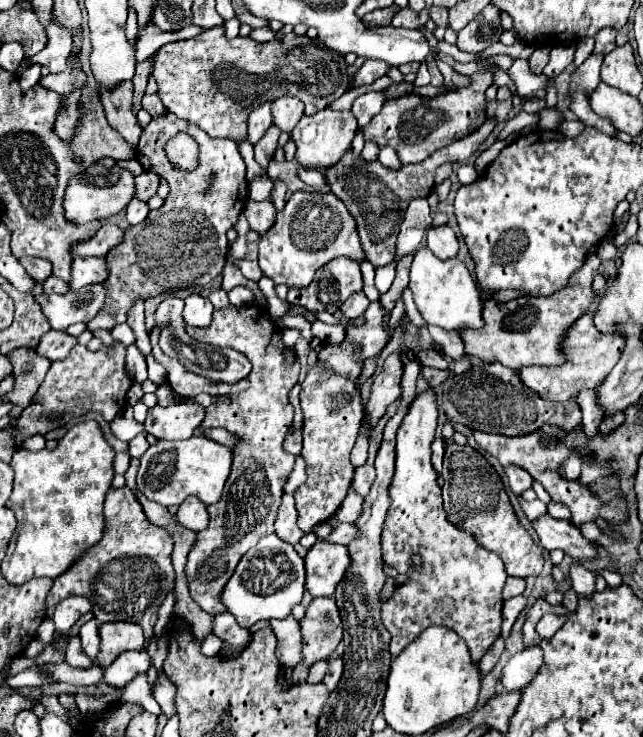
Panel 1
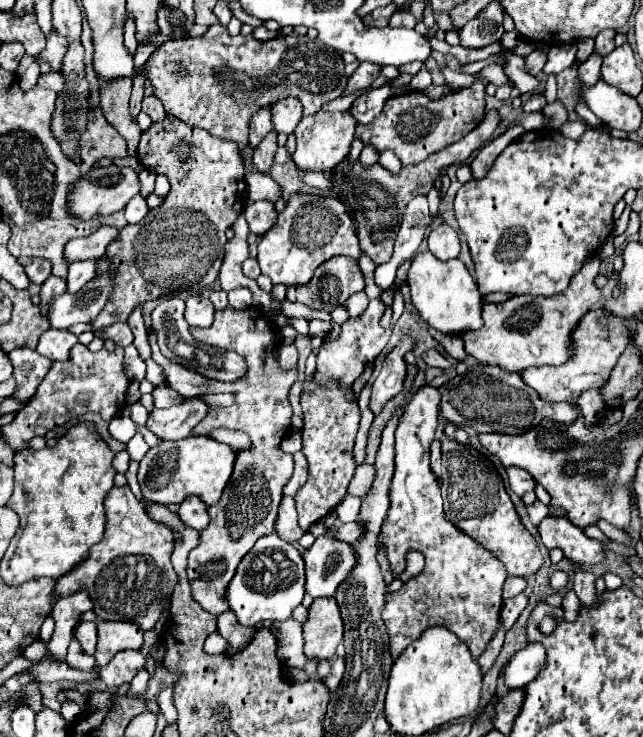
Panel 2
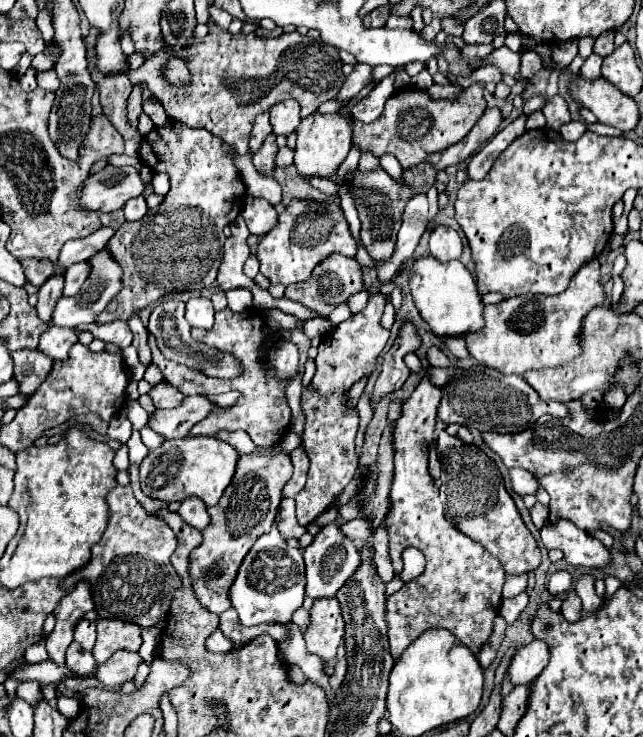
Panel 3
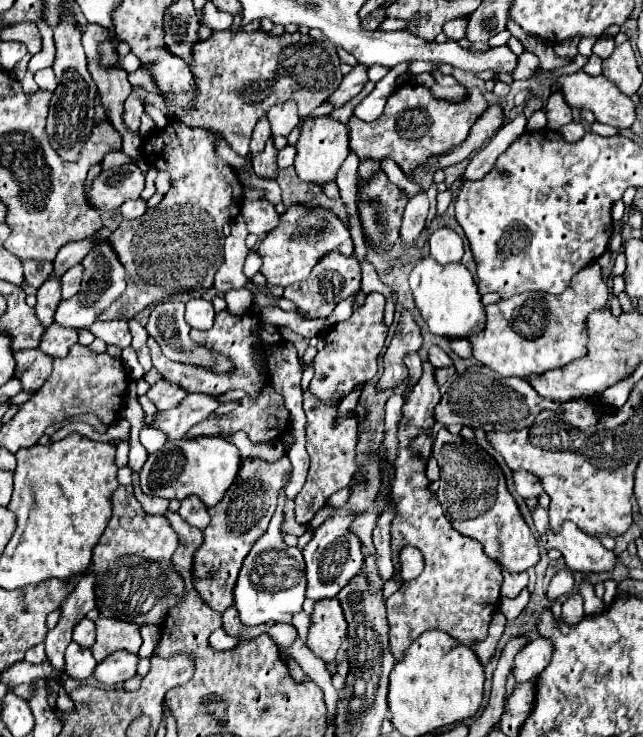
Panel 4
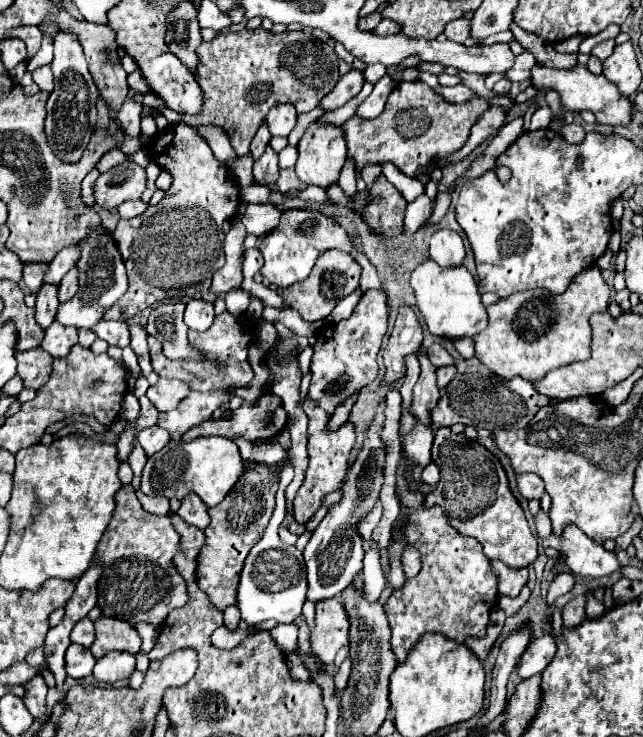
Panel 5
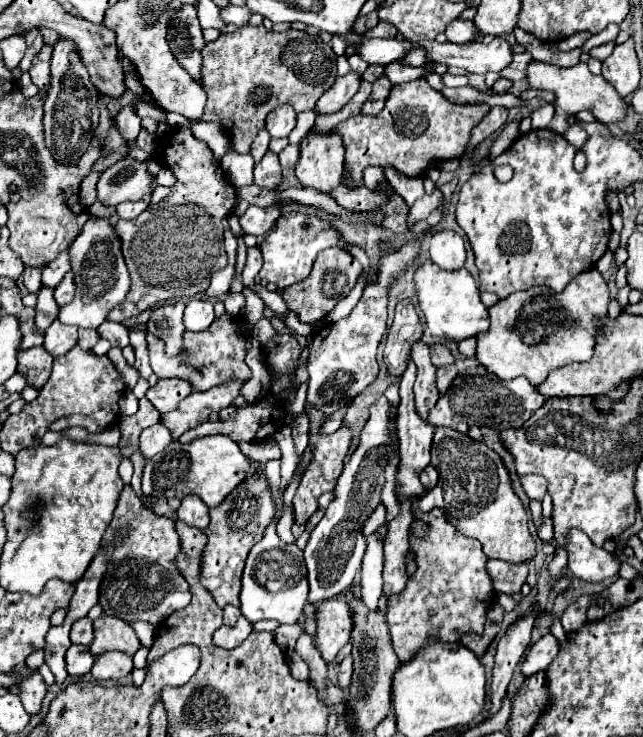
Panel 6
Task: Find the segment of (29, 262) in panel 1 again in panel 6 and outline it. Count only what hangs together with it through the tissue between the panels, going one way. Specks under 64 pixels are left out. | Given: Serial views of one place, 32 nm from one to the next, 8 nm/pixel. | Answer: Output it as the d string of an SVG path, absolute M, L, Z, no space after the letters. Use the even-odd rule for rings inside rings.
M24 268L22 282L28 288L28 292L38 292L42 288L42 284L40 284L40 268Z

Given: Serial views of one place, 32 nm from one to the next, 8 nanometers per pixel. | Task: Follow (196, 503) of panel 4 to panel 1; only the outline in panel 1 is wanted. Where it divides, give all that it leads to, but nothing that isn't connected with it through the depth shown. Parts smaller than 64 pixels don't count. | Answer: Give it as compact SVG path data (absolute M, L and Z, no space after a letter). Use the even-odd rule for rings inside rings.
M188 496L188 498L180 504L176 516L178 516L178 520L180 520L180 524L182 524L184 528L190 528L190 530L196 530L196 532L198 532L198 530L204 530L204 528L208 526L206 506L204 506L204 502L198 500L196 496Z

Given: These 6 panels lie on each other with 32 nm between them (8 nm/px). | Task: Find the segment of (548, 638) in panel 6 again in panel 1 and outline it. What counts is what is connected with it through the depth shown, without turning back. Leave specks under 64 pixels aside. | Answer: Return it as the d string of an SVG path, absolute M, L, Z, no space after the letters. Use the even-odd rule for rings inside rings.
M528 646L510 658L502 672L502 684L508 692L522 690L544 664L544 652L540 646Z

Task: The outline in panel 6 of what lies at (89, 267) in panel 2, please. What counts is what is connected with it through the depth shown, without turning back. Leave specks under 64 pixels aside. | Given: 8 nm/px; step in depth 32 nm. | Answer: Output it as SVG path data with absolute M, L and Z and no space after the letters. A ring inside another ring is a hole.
M68 272L68 276L64 276L64 280L54 288L54 298L56 298L60 308L66 306L68 302L72 302L74 290L76 290L76 286L74 286L74 280L72 280L72 272Z

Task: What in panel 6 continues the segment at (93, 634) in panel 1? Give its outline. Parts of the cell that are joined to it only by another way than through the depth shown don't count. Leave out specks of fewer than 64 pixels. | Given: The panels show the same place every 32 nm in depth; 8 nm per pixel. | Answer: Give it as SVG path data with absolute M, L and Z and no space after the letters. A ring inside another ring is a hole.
M90 618L76 620L70 630L70 640L72 640L72 644L88 646L92 642L92 620Z

